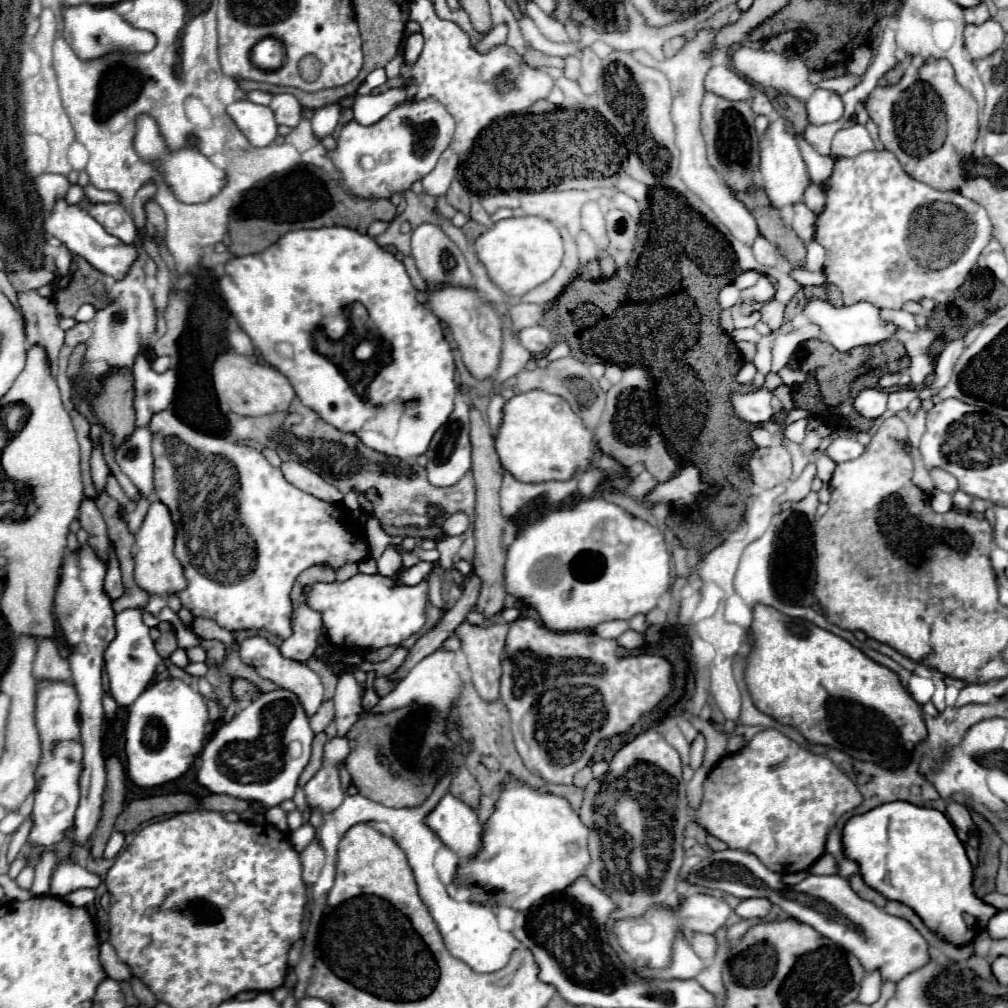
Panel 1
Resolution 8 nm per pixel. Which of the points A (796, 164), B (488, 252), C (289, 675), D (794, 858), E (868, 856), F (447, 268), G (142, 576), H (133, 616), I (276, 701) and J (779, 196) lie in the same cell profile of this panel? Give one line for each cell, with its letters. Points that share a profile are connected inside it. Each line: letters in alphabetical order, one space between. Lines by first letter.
A J
B
C
D
E
F
G
H
I

